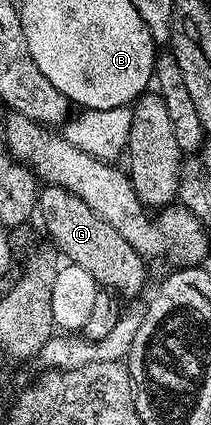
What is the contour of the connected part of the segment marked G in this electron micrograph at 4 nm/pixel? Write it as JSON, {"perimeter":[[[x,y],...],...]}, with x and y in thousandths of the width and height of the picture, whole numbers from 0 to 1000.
{"perimeter":[[[209,435],[185,449],[175,513],[204,520],[213,551],[223,539],[227,555],[261,567],[256,586],[280,586],[332,624],[403,631],[474,675],[545,685],[583,706],[640,701],[673,687],[701,626],[678,600],[645,593],[555,536],[479,518],[384,461],[336,456],[289,438]]]}

